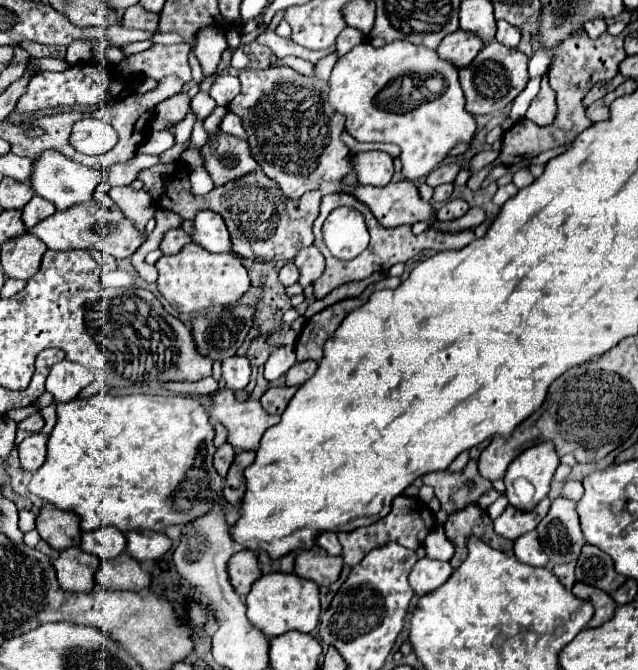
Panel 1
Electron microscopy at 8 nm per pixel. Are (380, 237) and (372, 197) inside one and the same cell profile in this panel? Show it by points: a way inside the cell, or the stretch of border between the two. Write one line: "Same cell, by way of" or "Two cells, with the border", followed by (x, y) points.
Two cells, with the border (345, 193), (356, 197), (357, 201), (366, 205), (366, 208), (370, 209), (375, 219), (383, 227), (393, 228), (406, 225)

